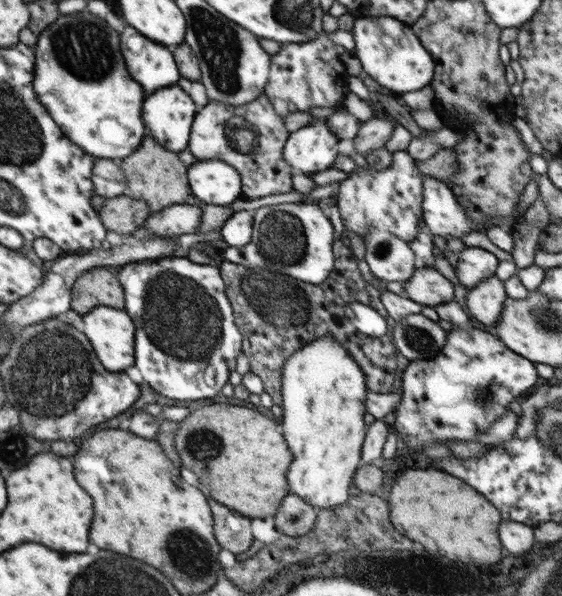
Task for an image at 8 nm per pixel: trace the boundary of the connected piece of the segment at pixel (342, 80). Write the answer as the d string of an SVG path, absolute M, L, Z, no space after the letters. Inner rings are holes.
M323 31L307 43L287 42L281 45L281 49L271 57L264 93L271 100L274 111L284 120L291 113L308 112L308 109L315 107L342 106L348 93L348 78L349 74L340 60L335 44L328 33Z

